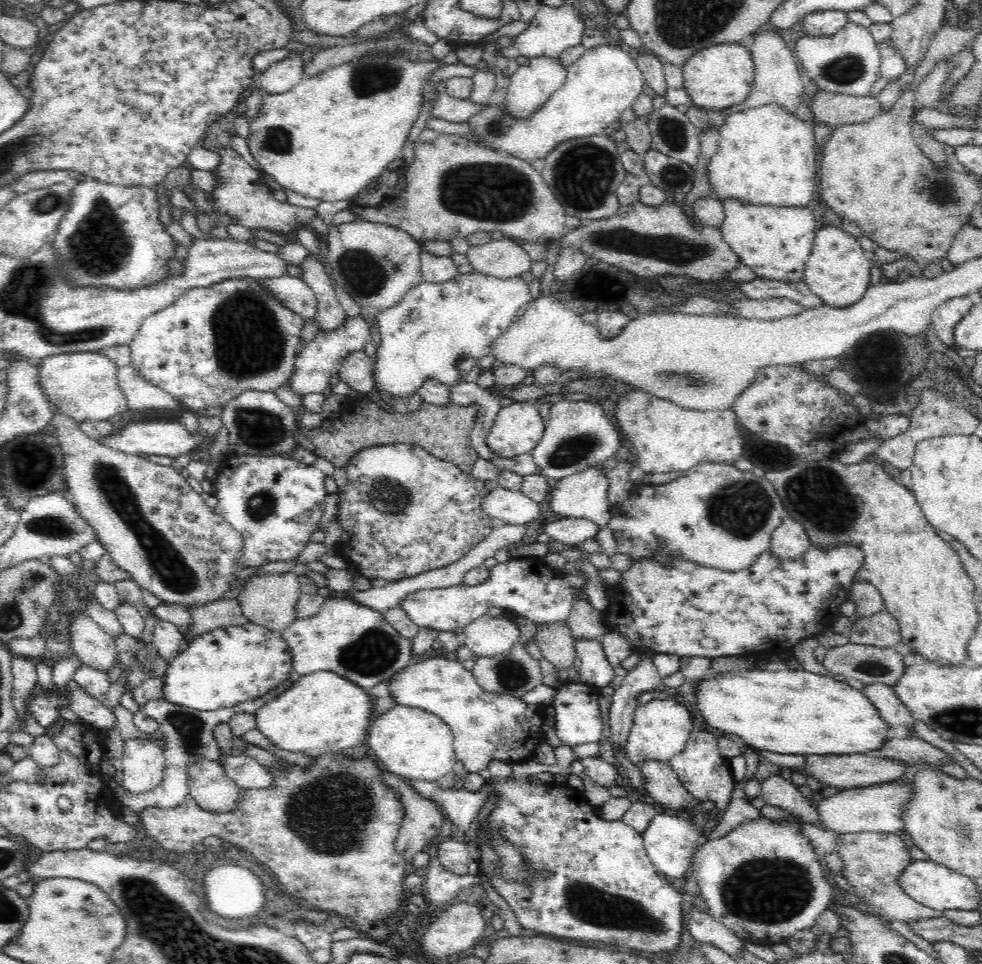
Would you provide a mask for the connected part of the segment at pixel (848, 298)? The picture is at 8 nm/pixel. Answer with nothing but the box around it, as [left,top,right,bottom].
[804,225,872,307]

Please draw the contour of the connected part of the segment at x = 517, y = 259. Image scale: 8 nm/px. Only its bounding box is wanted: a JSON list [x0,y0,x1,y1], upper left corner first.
[466,236,532,278]

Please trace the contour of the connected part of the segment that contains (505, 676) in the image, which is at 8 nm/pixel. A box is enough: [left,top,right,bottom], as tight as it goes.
[473,643,542,698]

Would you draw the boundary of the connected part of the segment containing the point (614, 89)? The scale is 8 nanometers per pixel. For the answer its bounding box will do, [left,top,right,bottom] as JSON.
[466,41,648,163]

